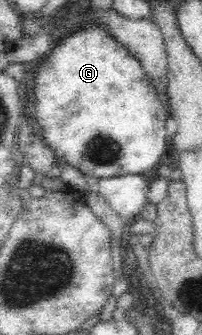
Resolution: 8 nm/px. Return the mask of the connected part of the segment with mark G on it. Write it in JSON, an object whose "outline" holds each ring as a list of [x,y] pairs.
{"outline":[[[101,22],[98,24],[87,24],[69,35],[57,38],[56,45],[43,58],[41,67],[39,67],[36,74],[37,76],[32,79],[31,86],[33,95],[35,95],[35,113],[33,113],[33,119],[37,119],[37,130],[40,133],[42,141],[54,151],[55,156],[59,156],[59,158],[77,168],[83,174],[97,178],[108,178],[125,174],[145,174],[150,176],[157,169],[159,163],[170,156],[170,138],[165,131],[165,121],[167,121],[168,112],[163,107],[162,101],[158,98],[156,87],[144,72],[141,62],[134,55],[131,55],[123,45],[120,45]]]}

